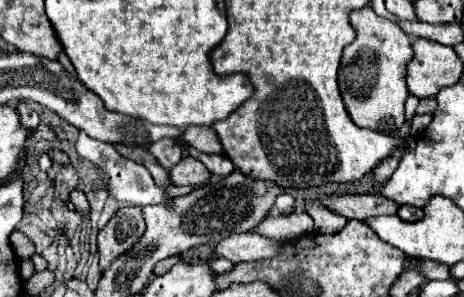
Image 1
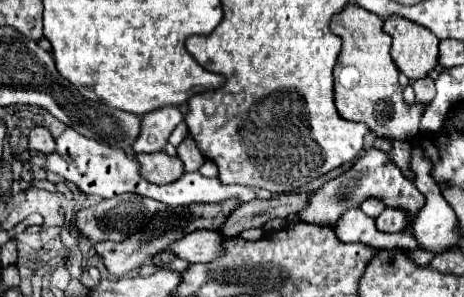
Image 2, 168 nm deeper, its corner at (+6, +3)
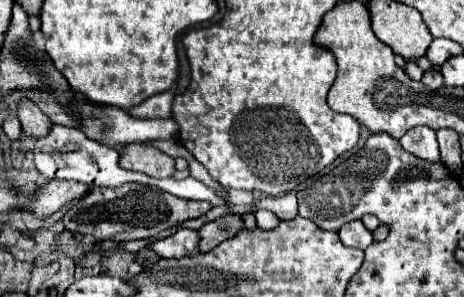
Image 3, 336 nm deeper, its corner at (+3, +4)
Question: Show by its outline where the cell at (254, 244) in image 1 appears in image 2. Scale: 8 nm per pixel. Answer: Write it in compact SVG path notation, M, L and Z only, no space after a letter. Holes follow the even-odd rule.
M194 231L170 245L170 251L190 263L210 263L224 253L224 243L228 237L222 237L218 231Z

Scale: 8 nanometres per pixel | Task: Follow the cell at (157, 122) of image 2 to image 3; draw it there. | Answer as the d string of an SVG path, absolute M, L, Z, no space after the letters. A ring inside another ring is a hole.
M167 90L129 108L129 114L135 118L171 118L171 104L173 104L173 92Z

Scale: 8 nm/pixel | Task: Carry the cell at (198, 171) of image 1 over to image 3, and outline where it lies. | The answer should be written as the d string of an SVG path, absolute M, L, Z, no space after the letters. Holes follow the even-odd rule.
M127 144L121 150L119 164L125 170L145 172L153 178L169 178L175 172L175 160L149 144Z

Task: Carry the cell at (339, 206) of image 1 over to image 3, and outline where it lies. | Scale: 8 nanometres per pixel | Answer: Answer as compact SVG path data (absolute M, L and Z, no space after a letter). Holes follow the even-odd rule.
M227 214L221 216L213 222L203 224L197 232L199 232L199 254L207 254L211 252L215 246L219 246L223 240L231 238L235 232L239 232L243 228L243 220L239 214Z

